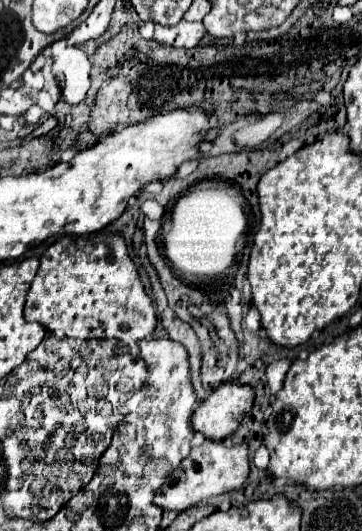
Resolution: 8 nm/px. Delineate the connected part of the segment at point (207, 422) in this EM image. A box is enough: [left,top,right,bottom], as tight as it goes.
[192,382,254,440]

